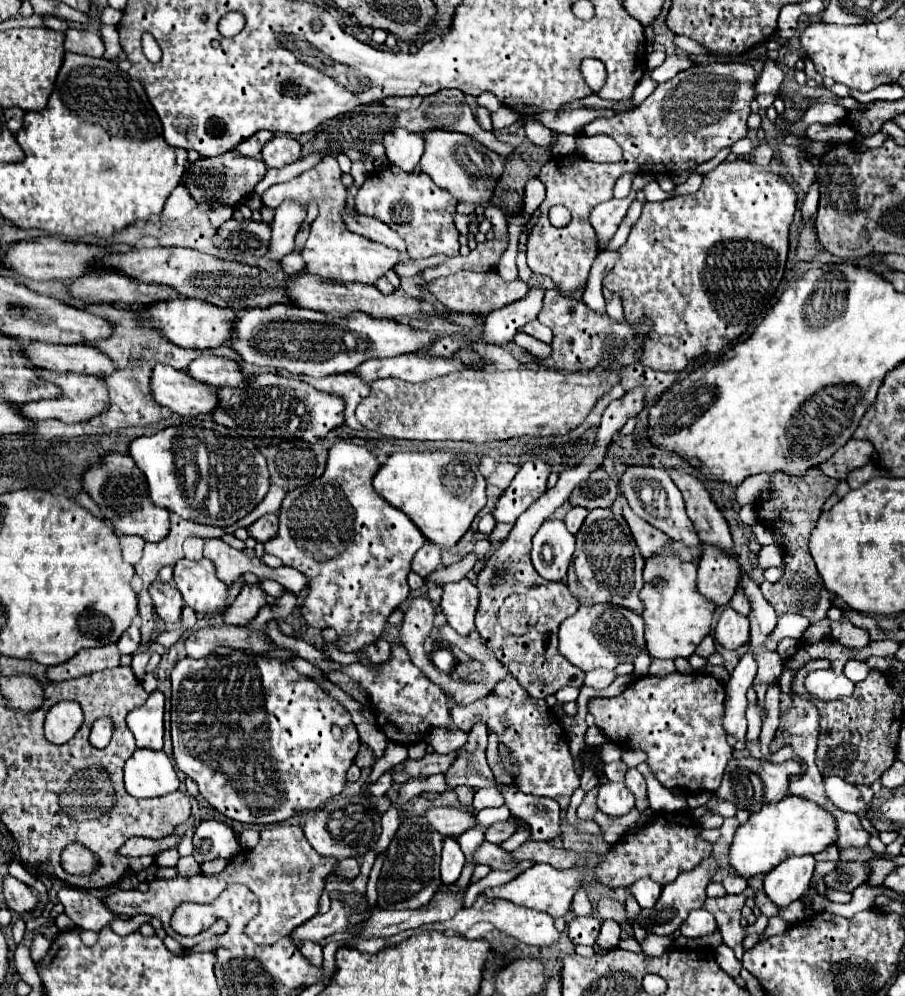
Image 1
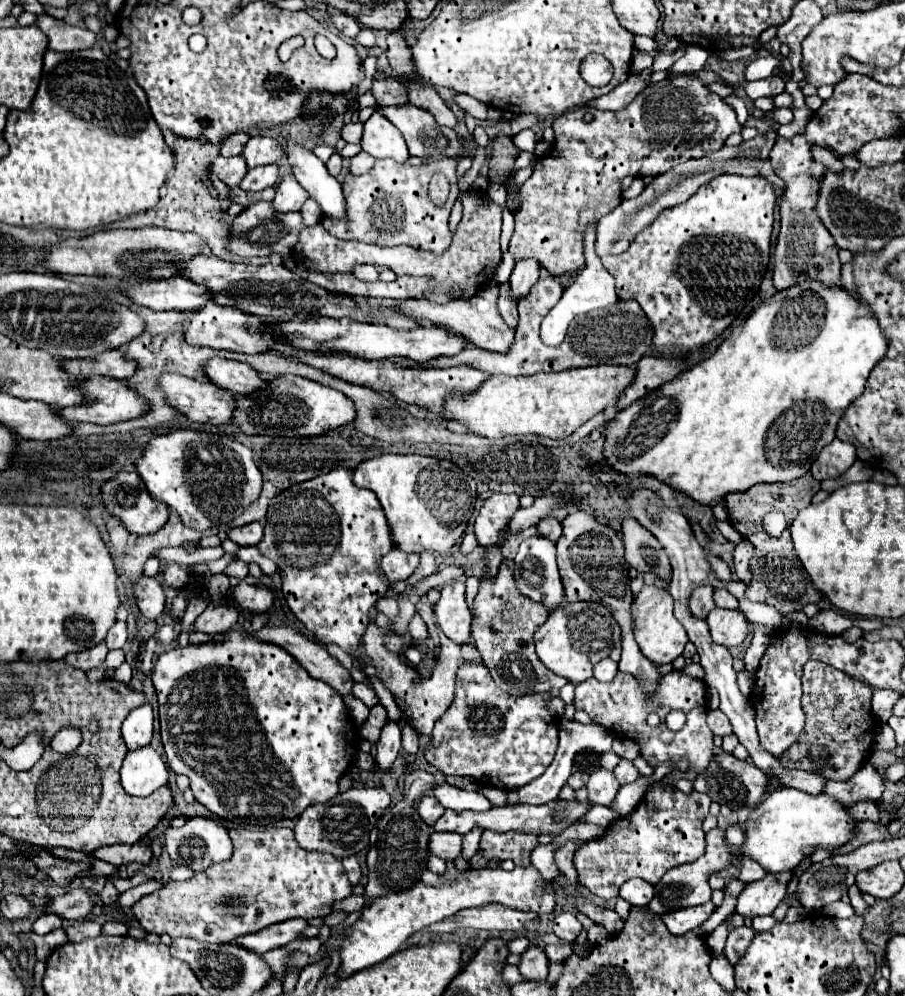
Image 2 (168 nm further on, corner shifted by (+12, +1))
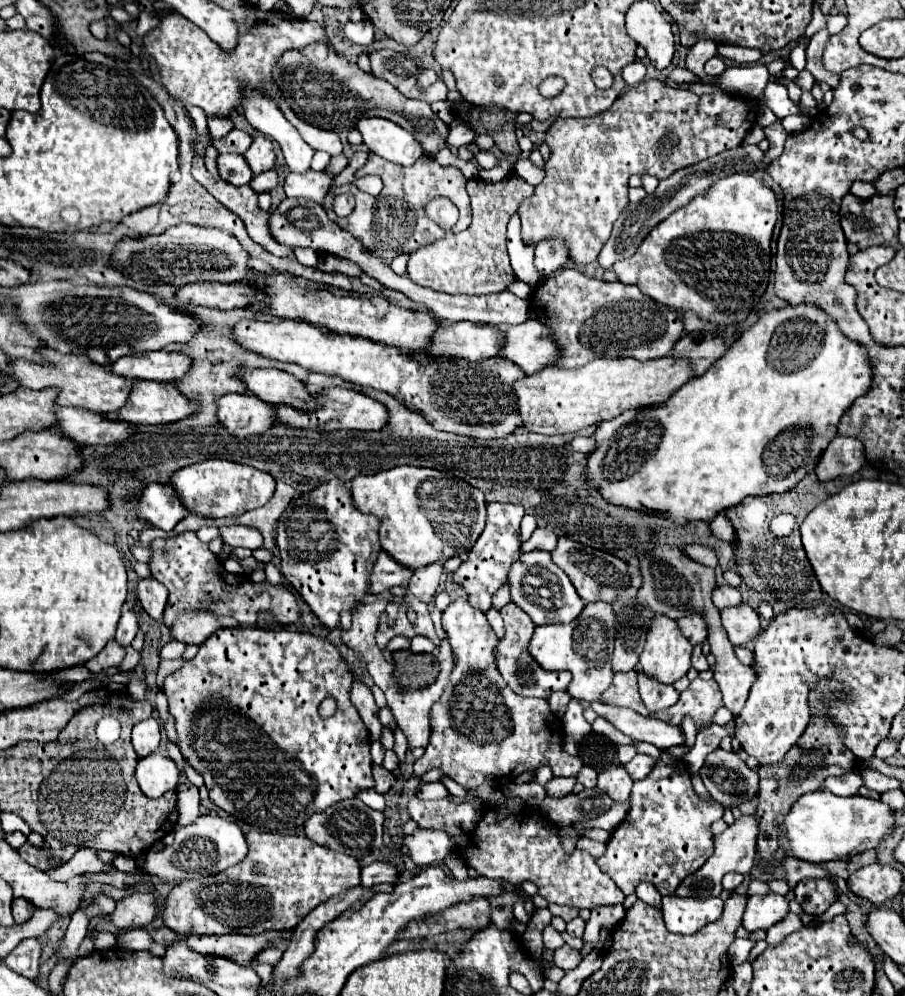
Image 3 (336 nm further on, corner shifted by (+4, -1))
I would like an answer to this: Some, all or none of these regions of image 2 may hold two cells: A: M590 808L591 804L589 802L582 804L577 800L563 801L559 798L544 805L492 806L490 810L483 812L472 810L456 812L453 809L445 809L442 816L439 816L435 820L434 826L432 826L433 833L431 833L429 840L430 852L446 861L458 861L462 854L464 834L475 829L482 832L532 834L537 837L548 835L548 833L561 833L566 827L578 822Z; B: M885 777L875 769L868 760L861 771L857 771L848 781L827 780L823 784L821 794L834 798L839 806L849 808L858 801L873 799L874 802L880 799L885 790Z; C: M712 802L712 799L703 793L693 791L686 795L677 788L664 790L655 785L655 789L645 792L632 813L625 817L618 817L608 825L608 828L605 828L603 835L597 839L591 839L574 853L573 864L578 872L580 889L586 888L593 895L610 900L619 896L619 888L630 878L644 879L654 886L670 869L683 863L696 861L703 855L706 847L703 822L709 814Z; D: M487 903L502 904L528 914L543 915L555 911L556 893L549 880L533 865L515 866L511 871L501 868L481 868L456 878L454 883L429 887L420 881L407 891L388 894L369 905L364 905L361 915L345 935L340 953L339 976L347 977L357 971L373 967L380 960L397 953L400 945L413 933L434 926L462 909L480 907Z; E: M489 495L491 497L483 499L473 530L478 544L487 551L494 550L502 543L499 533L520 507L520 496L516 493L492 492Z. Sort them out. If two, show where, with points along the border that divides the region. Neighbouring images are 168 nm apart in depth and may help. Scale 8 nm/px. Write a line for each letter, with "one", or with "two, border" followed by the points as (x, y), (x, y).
A: two, border (433, 832), (453, 831), (460, 832), (463, 835)
B: one
C: one
D: one
E: one

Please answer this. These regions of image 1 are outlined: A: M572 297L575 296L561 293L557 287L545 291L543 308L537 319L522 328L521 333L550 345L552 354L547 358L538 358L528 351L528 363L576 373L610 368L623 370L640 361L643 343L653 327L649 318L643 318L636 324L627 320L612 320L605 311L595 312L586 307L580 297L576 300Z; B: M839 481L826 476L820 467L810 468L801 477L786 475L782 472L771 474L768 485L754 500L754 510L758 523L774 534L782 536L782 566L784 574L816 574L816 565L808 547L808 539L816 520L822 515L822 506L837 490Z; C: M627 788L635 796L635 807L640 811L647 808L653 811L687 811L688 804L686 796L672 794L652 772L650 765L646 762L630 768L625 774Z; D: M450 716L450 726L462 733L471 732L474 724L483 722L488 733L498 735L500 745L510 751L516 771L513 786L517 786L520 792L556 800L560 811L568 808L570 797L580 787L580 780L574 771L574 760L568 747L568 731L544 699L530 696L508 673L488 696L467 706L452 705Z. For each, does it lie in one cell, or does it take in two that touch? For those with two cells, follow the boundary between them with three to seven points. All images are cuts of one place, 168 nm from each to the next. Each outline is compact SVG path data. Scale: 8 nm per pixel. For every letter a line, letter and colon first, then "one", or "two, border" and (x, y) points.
A: two, border (538, 318), (552, 333), (550, 344)
B: one
C: two, border (635, 768), (645, 780), (648, 807)
D: one

